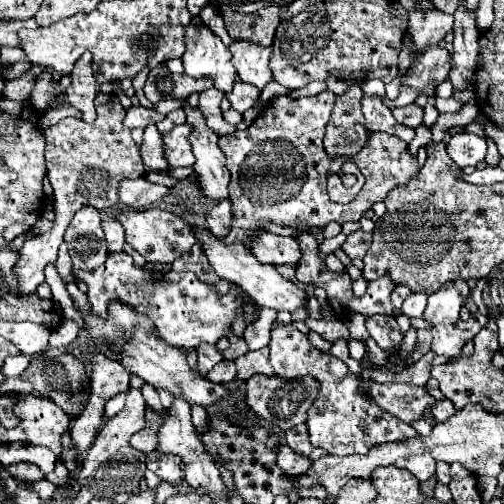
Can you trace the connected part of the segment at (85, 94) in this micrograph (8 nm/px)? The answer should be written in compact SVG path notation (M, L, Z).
M80 59L72 71L72 85L64 93L64 103L82 111L82 121L92 123L96 119L94 97L98 95L98 83L92 73L92 65Z

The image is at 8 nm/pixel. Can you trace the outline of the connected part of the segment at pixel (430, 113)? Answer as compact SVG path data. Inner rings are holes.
M432 95L432 97L428 97L428 103L426 103L426 107L424 107L424 125L428 125L428 127L432 127L434 123L436 123L436 119L438 119L438 109L436 109L436 105L434 105L434 101L436 101L436 95Z

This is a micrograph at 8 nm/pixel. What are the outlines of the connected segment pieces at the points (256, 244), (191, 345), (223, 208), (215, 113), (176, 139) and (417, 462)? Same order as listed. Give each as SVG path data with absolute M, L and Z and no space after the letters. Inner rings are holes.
M264 229L258 231L258 239L248 243L252 255L260 259L262 263L270 265L298 265L302 253L298 247L298 241L294 237L282 237L282 235L272 235L266 233Z
M124 251L110 253L106 263L94 271L74 271L74 275L88 283L88 299L98 317L106 319L108 303L120 301L136 313L152 319L156 335L162 341L182 349L196 349L200 343L216 343L220 337L228 335L234 315L242 313L242 305L252 303L252 299L248 299L236 285L226 295L218 295L210 285L198 281L194 273L140 269Z
M222 199L216 207L210 209L210 213L206 215L206 223L208 223L208 229L224 239L230 231L230 223L232 223L232 203L228 199Z
M206 89L199 94L198 107L206 119L208 127L218 133L218 136L225 136L234 133L237 128L222 119L220 101L224 99L224 93L218 89Z
M186 123L180 127L174 127L172 131L162 135L162 145L164 145L164 157L170 165L170 169L176 167L190 167L194 165L194 155L192 155L192 147L188 145L188 135L190 135L192 127L188 127Z
M414 455L414 457L406 457L406 459L398 459L396 467L410 471L420 483L424 483L434 475L436 461L430 455Z

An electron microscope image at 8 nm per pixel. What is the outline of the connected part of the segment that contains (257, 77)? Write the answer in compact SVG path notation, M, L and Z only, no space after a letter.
M234 41L230 45L230 51L232 51L232 65L236 67L236 73L244 83L264 89L272 81L268 69L268 59L272 55L270 47L260 47L252 41Z

